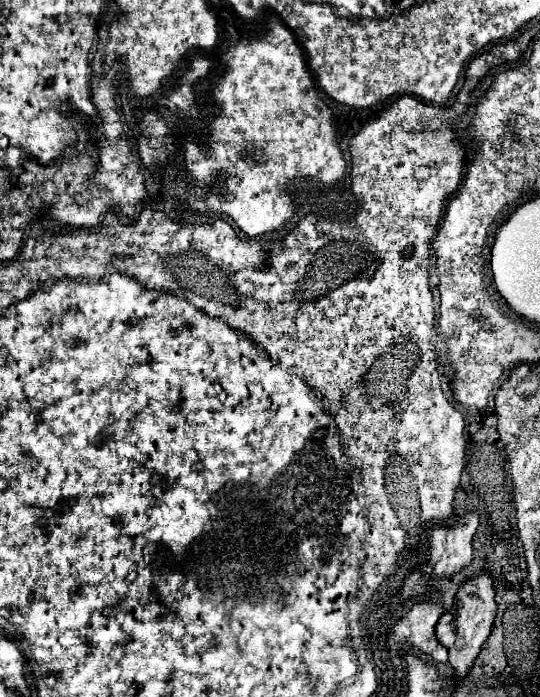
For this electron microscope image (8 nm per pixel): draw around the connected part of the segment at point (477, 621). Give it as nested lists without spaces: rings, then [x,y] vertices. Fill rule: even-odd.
[[[484,573],[472,581],[462,583],[452,609],[444,611],[444,615],[440,617],[436,625],[436,635],[438,635],[438,641],[450,651],[450,667],[454,669],[456,679],[464,679],[466,673],[470,671],[474,659],[482,649],[482,643],[488,639],[492,631],[494,615],[496,615],[494,581]]]

